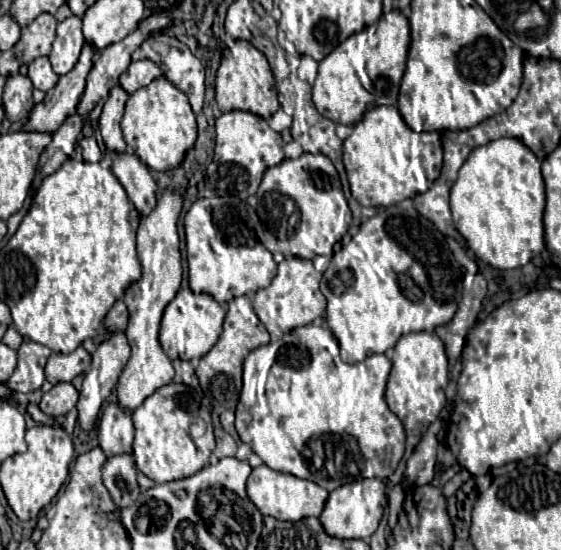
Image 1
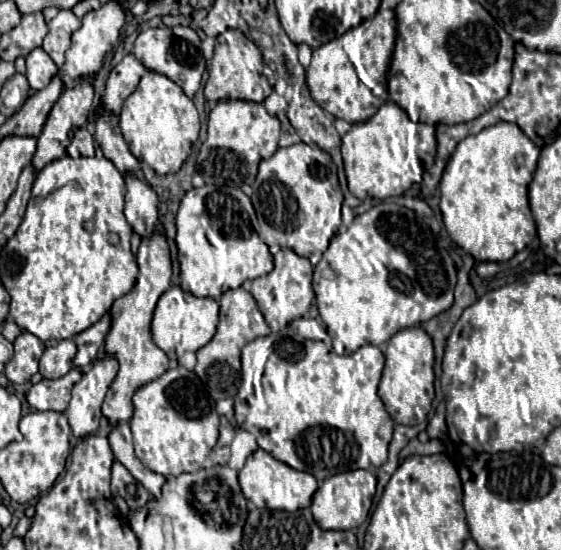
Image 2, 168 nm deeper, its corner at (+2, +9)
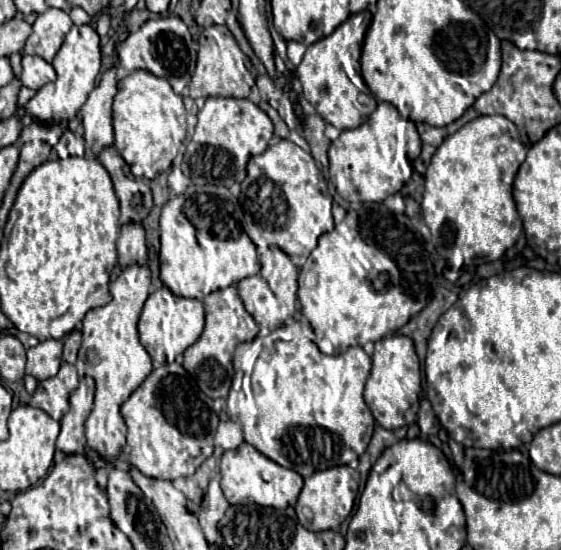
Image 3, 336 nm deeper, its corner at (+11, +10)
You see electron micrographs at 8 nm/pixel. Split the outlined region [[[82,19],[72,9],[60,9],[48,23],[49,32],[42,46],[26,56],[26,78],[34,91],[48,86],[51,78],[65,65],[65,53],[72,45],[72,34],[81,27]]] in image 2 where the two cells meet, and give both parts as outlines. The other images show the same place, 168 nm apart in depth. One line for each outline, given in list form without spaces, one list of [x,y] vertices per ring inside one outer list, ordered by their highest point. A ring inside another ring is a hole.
[[[60,9],[57,16],[48,23],[49,32],[41,48],[49,54],[60,70],[65,65],[65,53],[72,45],[72,34],[81,27],[82,19],[73,14],[72,9]]]
[[[39,47],[26,56],[26,78],[29,87],[34,91],[48,86],[51,78],[57,73],[58,66],[43,48]]]

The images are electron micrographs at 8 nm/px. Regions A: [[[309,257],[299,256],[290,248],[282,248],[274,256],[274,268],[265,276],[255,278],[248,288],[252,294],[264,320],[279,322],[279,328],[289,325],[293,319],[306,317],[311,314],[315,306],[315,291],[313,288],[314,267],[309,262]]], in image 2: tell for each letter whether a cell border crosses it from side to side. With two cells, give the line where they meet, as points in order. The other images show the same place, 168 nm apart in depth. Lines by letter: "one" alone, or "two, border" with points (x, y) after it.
A: one

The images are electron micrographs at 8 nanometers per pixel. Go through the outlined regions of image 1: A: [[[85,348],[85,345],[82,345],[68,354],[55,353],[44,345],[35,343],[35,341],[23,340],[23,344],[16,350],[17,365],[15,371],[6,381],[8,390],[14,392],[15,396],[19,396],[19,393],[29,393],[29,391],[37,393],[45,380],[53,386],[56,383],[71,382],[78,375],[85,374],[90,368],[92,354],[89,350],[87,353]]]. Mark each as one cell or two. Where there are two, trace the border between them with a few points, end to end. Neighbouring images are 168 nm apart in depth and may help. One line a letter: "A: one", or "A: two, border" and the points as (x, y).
A: two, border (52, 352), (44, 365), (43, 374), (46, 379)

